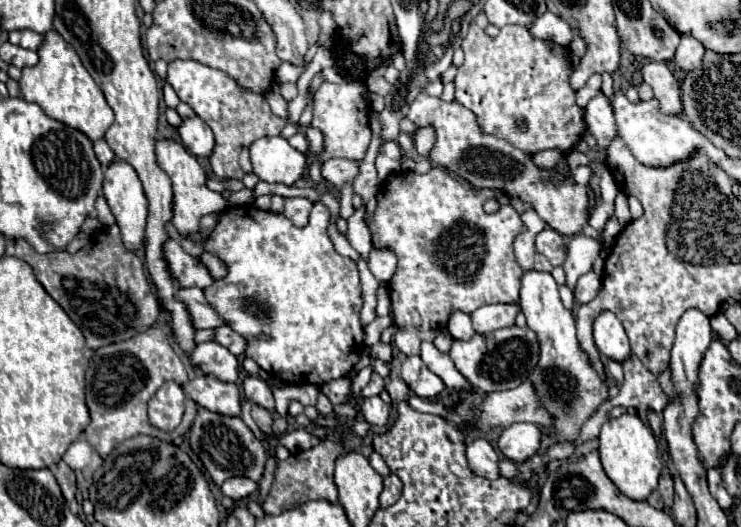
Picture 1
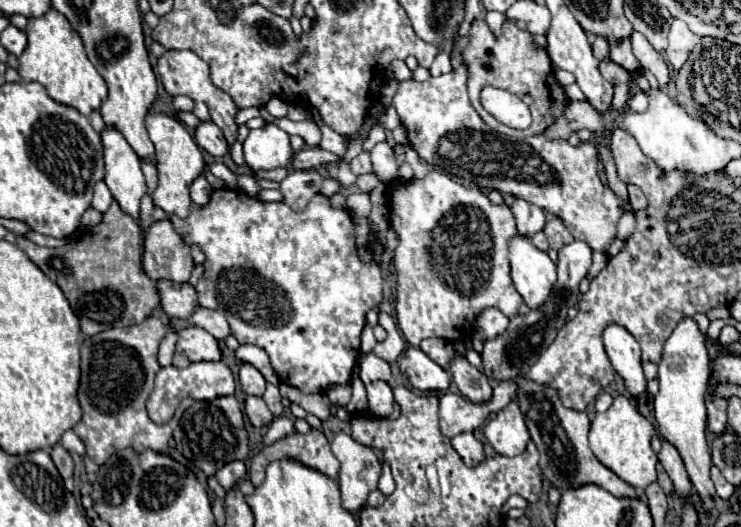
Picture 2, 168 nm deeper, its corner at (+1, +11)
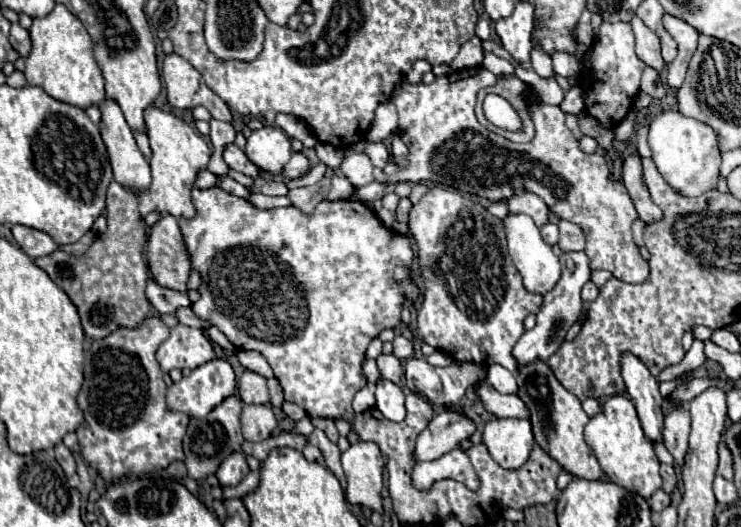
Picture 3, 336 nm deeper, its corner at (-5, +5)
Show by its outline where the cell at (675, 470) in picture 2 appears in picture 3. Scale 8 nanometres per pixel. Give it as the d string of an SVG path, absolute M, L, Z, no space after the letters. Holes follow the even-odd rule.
M685 407L673 409L665 417L665 427L663 427L663 443L667 451L675 459L675 467L683 467L683 459L687 453L687 437L691 431L691 419L689 411Z

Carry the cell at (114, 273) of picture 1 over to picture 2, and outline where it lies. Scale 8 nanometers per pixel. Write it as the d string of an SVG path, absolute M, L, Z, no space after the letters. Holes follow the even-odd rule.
M115 199L103 217L95 233L87 233L79 241L57 249L39 247L27 237L17 239L19 249L61 287L85 335L141 323L157 307L157 283L145 275L141 265L143 237L137 219L123 213Z

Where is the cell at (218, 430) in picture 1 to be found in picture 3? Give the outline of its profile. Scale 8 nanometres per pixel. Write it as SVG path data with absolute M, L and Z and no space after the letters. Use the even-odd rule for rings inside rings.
M237 395L227 397L223 403L219 403L207 417L203 419L191 419L187 427L187 435L183 439L183 453L185 453L185 465L189 471L189 477L193 479L207 479L209 475L215 475L219 469L219 463L227 459L227 455L239 451L243 453L243 433L241 433L241 409L243 403Z

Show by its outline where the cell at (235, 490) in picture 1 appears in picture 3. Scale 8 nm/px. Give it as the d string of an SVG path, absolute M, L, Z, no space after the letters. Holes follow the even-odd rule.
M233 453L231 457L227 457L219 469L217 469L217 479L221 483L221 487L235 487L239 485L239 481L249 473L247 461L243 453Z

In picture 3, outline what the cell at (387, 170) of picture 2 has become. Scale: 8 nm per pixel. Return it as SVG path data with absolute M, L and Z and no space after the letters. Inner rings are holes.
M365 143L365 153L371 157L375 167L385 167L391 161L391 155L383 143Z

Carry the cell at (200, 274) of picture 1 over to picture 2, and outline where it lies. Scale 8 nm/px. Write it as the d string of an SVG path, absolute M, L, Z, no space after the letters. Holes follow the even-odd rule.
M169 219L155 221L145 233L143 269L155 281L169 279L185 283L189 279L193 271L191 249L173 229Z

